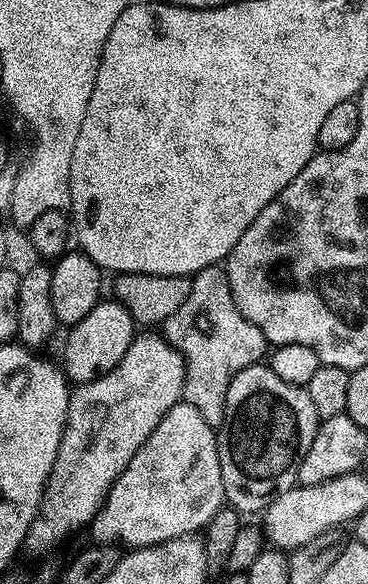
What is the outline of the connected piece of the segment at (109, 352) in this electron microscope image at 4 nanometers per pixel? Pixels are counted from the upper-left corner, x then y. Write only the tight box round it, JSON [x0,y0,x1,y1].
[61,301,137,384]

